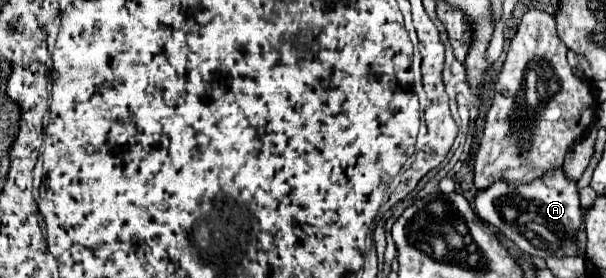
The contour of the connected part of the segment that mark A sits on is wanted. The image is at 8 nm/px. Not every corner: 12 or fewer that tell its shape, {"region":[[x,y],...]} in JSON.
{"region":[[576,182],[480,190],[476,214],[536,258],[578,256]]}

